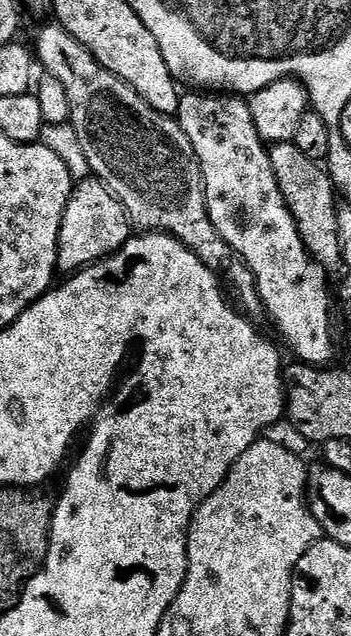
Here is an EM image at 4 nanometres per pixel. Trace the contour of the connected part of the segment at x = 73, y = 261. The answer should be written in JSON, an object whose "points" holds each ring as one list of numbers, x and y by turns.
{"points":[[80,180,72,187,72,195,62,216,58,236,56,269,60,272,75,272,115,254,133,237,134,227,128,221,128,213,122,204,98,180]]}

